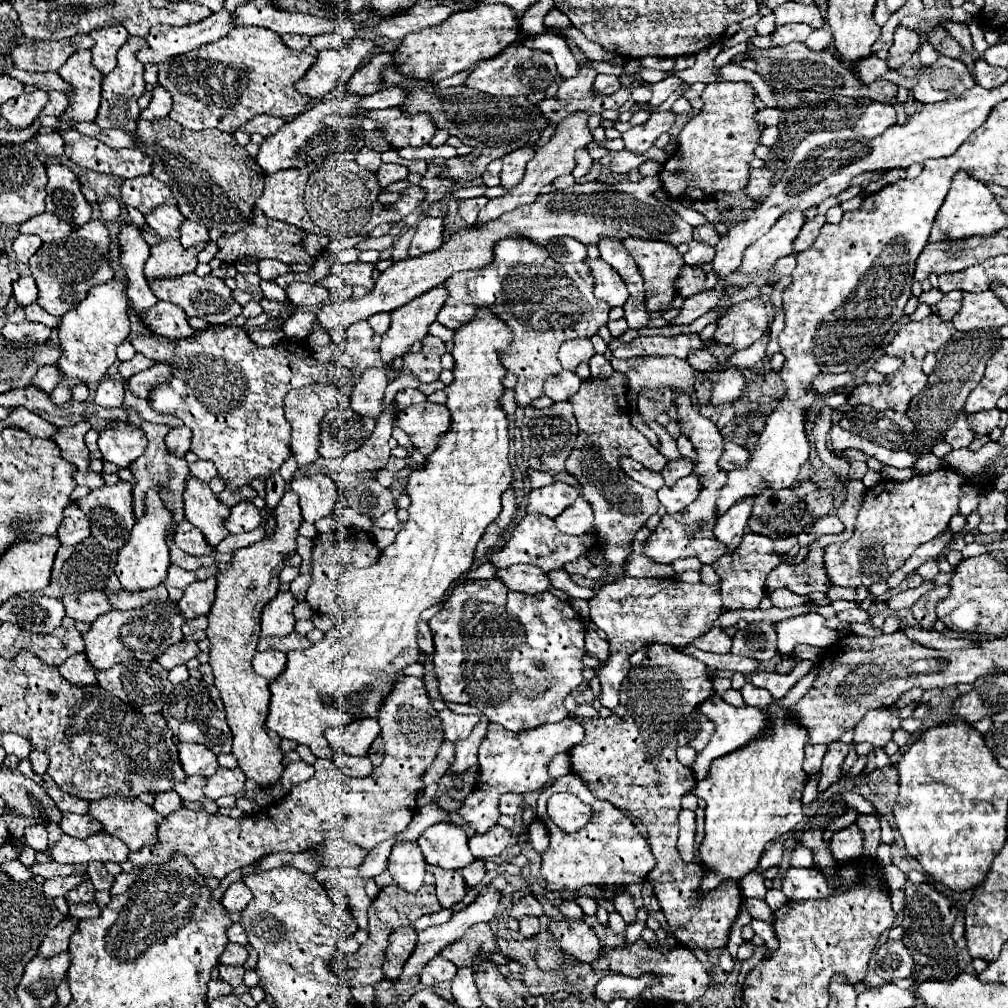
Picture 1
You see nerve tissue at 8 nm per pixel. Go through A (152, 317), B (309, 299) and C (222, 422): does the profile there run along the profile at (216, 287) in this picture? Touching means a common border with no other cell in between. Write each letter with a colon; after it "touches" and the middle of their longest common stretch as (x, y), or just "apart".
A: touches (175, 304)
B: apart
C: touches (222, 324)

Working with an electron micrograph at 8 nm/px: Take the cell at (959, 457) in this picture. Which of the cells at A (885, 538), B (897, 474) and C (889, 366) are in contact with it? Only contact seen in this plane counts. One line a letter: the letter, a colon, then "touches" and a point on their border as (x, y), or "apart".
A: touches (964, 474)
B: apart
C: apart

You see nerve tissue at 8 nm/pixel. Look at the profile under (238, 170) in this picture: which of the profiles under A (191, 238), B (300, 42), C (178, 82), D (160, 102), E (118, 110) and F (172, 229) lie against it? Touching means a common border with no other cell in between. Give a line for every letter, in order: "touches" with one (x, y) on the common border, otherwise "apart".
A: touches (197, 222)
B: apart
C: touches (196, 130)
D: touches (152, 121)
E: touches (136, 123)
F: touches (180, 212)

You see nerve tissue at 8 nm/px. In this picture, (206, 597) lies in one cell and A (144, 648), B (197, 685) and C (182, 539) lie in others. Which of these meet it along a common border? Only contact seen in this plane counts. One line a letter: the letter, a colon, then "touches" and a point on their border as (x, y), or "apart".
A: touches (181, 611)
B: apart
C: apart

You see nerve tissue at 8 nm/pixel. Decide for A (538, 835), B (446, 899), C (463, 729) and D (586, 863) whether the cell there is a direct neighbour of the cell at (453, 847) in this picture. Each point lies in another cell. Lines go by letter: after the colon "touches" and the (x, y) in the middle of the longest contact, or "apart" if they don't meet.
A: apart
B: touches (442, 868)
C: apart
D: apart

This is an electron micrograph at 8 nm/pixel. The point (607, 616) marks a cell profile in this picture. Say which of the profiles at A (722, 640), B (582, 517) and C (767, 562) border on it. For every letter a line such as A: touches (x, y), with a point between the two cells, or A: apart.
A: touches (701, 635)
B: apart
C: touches (720, 595)

